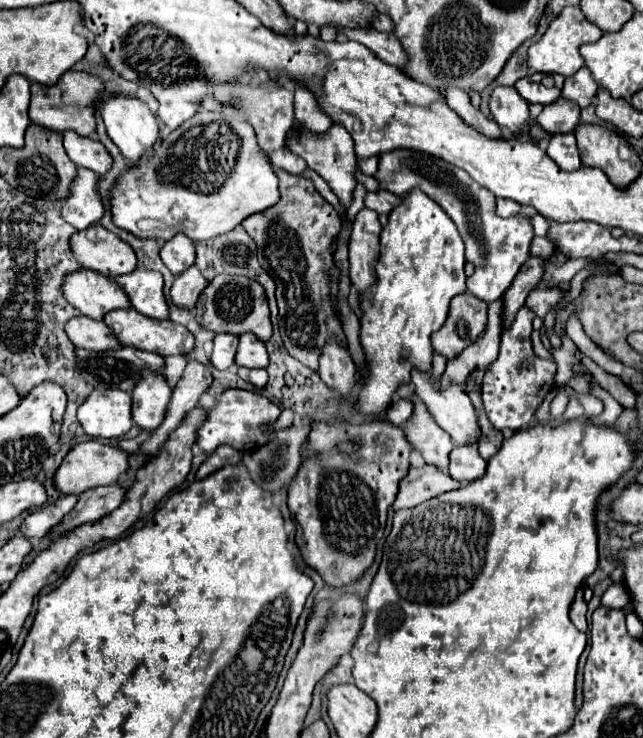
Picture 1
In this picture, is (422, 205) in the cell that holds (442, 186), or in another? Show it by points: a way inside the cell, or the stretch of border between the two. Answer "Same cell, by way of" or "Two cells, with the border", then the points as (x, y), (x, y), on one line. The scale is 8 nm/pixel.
Two cells, with the border (402, 196), (409, 193), (411, 189), (418, 189), (443, 208), (443, 211), (449, 215), (459, 230), (464, 243), (466, 262)

